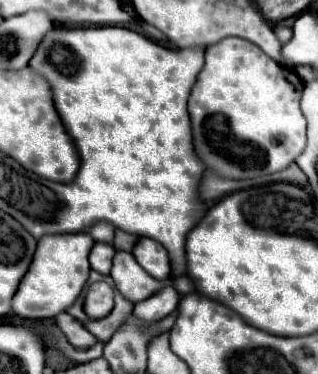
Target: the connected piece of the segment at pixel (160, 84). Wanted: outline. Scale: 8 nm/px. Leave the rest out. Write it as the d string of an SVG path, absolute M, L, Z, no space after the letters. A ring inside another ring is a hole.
M58 26L44 36L30 66L52 84L56 110L68 134L76 140L82 158L72 184L54 182L58 204L62 204L62 208L58 208L58 234L82 232L82 228L106 220L124 232L158 240L170 254L172 270L178 274L186 272L186 234L206 214L198 194L198 184L206 166L194 152L192 124L186 110L190 90L202 64L204 52L198 48L170 50L118 26L74 30Z

